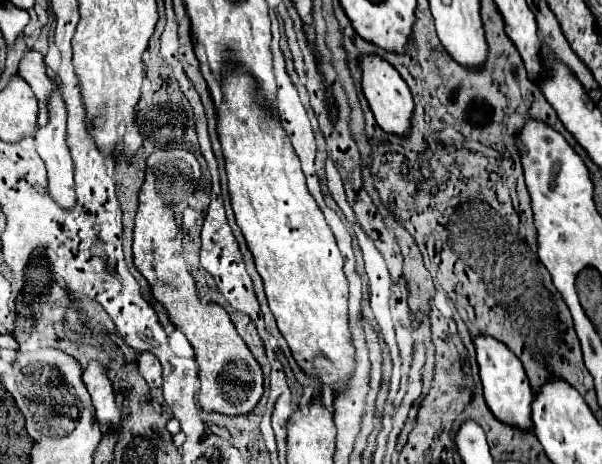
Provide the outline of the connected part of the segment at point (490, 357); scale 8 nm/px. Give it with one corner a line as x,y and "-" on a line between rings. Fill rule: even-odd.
477,334
477,336
473,336
473,346
475,346
477,364
479,364
479,376
481,376
485,402
487,402
489,410
501,422
519,426
523,430
533,428
533,424
531,424
533,390
531,390
529,378
525,376
525,368
521,368
521,360
517,360
517,356
513,356
513,352
509,352
509,348
505,348
505,344
501,344
493,336

